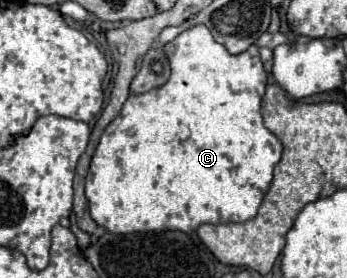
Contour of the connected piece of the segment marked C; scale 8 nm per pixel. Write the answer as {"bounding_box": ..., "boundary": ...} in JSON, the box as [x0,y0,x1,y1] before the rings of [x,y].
{"bounding_box":[85,24,281,234],"boundary":[[[201,24],[191,26],[187,30],[183,30],[173,42],[163,46],[169,62],[171,62],[171,76],[169,80],[159,86],[153,88],[145,94],[131,94],[127,98],[127,102],[123,104],[121,114],[105,128],[99,146],[91,158],[91,168],[89,174],[85,178],[85,196],[89,202],[89,212],[91,218],[95,220],[97,226],[113,232],[113,234],[131,234],[131,232],[161,232],[161,230],[179,230],[179,232],[195,232],[201,224],[227,224],[227,222],[247,222],[251,218],[255,218],[257,208],[263,200],[263,196],[269,190],[269,184],[273,180],[273,170],[277,166],[277,162],[281,160],[281,142],[275,134],[271,134],[265,126],[263,126],[263,118],[261,118],[261,100],[265,96],[265,86],[267,86],[267,74],[263,68],[263,62],[259,58],[259,50],[257,46],[251,46],[249,50],[233,56],[225,50],[225,46],[221,46],[219,42],[213,40],[213,36],[209,34],[209,30]]]}

